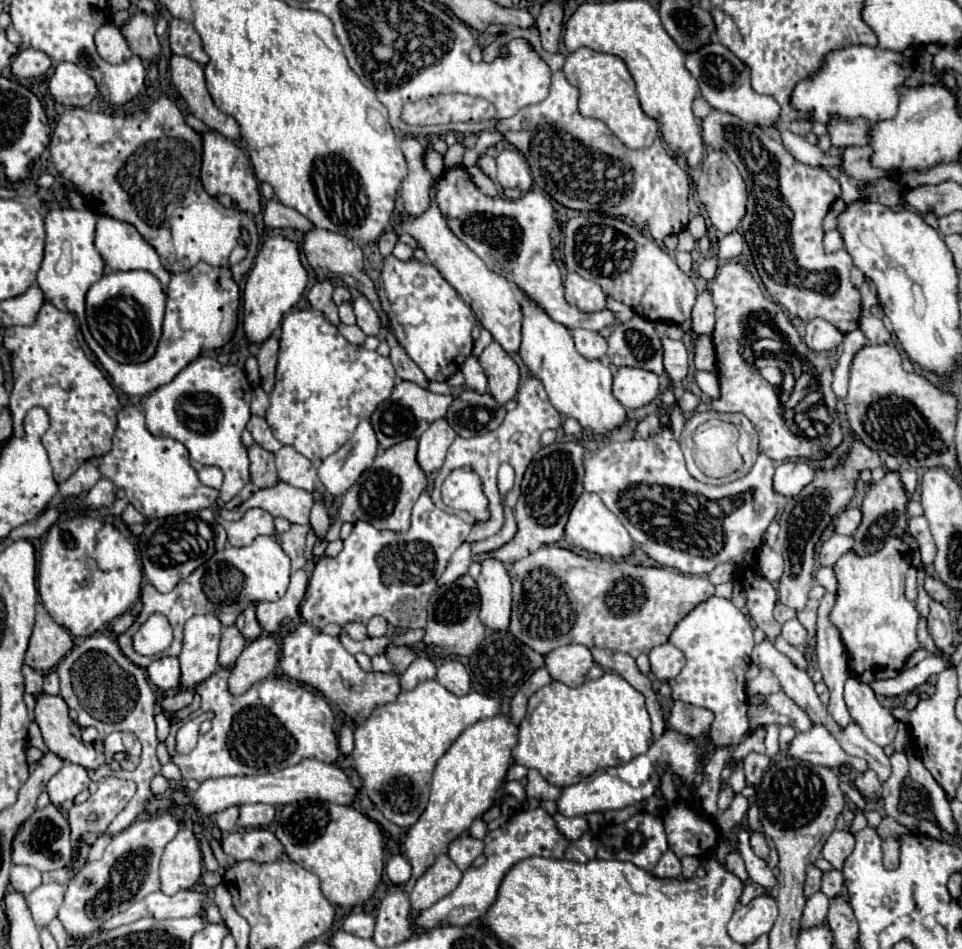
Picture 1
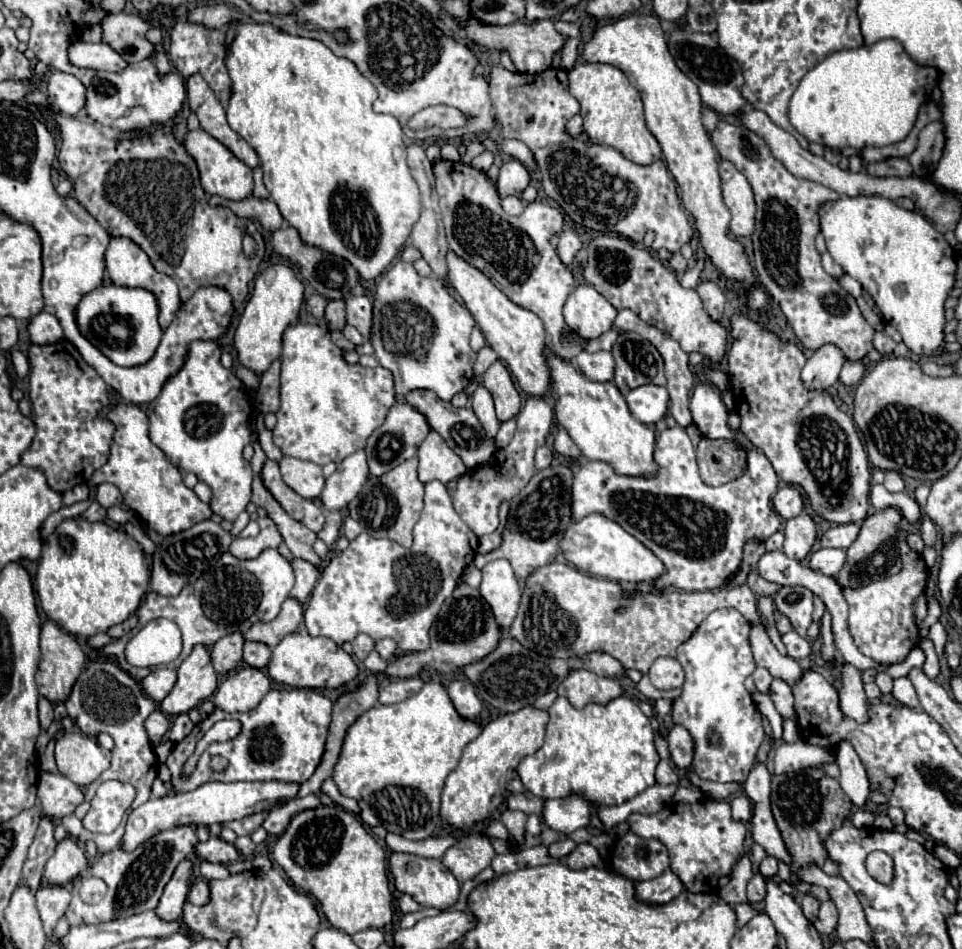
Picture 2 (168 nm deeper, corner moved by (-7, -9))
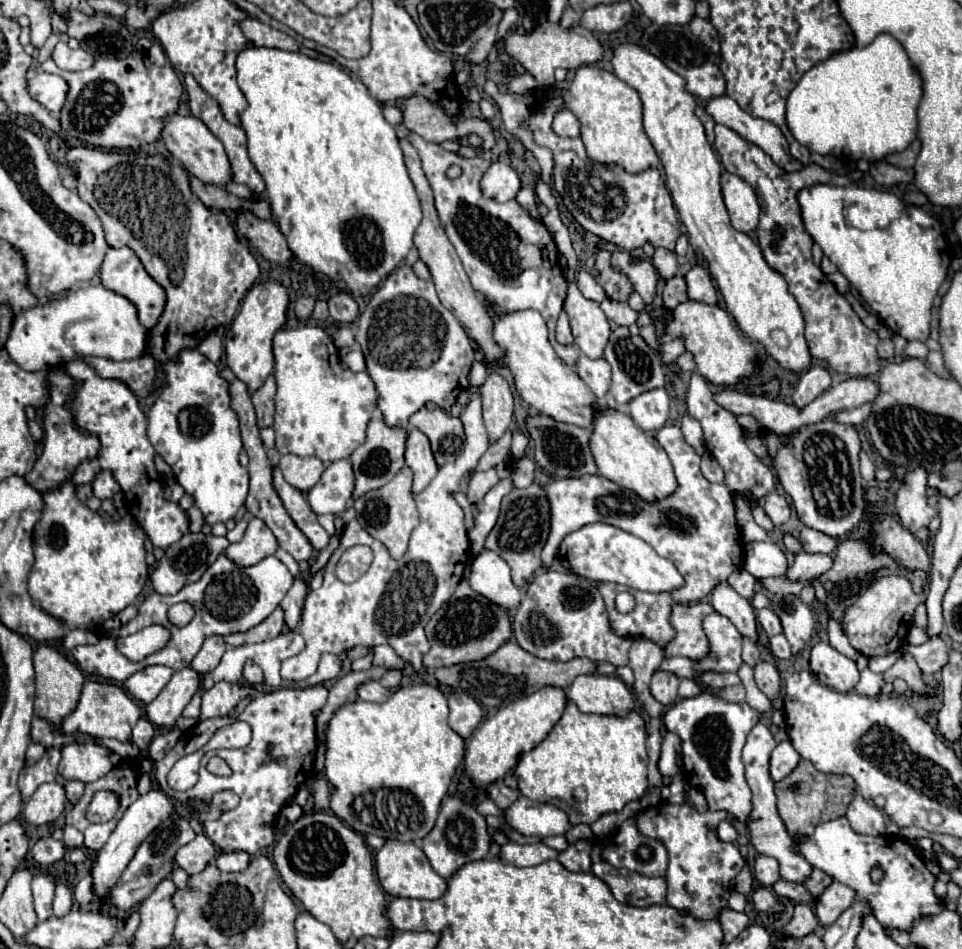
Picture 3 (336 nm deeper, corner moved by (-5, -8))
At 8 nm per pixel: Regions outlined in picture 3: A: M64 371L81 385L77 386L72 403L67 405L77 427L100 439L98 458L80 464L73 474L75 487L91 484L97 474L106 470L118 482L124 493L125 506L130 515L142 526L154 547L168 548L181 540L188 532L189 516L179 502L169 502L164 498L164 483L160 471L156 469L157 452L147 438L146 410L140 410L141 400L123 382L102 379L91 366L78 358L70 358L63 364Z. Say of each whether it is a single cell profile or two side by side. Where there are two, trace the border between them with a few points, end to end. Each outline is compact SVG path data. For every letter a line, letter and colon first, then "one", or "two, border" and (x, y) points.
A: one

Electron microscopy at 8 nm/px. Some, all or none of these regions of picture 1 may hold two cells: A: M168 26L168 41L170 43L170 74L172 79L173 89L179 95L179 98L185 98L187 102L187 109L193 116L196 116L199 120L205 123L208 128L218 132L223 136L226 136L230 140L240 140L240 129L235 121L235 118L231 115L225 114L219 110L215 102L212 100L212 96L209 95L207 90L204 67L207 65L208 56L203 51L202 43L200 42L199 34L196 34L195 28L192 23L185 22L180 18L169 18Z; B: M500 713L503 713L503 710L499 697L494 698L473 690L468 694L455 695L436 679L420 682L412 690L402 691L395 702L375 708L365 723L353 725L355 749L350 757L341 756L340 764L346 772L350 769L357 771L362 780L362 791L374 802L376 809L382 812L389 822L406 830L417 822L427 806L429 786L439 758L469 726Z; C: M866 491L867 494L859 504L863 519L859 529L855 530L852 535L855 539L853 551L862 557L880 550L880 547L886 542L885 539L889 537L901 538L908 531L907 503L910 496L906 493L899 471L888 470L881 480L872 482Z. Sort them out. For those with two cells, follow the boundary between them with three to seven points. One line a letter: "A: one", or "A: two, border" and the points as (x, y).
A: two, border (171, 54), (187, 55), (204, 66)
B: one
C: one

